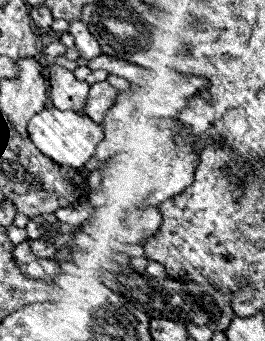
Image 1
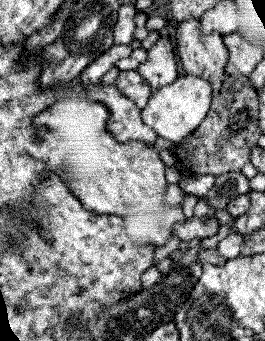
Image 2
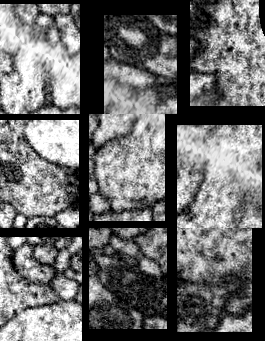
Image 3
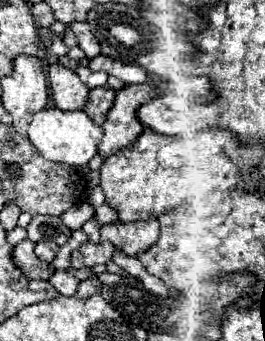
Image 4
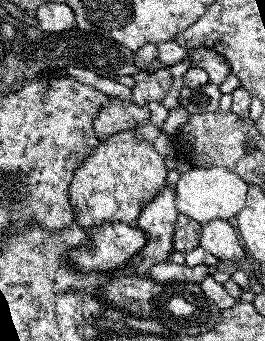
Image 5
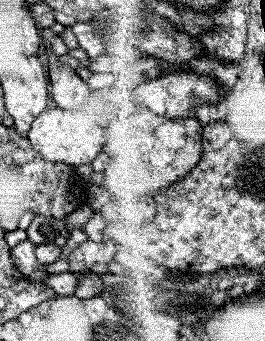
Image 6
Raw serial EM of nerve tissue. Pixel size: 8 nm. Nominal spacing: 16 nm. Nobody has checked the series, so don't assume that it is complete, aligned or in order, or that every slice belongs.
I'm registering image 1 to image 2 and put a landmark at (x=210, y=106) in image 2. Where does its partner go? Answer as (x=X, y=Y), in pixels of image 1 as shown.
(x=34, y=145)

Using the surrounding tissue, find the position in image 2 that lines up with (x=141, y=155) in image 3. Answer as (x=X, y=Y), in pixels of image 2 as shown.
(x=114, y=165)

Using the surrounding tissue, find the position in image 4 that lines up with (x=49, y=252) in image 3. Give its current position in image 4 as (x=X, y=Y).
(x=50, y=249)

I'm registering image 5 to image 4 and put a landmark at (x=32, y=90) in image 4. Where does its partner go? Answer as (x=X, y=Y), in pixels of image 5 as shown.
(x=254, y=229)

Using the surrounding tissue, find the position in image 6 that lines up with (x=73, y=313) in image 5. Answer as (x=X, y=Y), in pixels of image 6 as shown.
(x=229, y=40)

